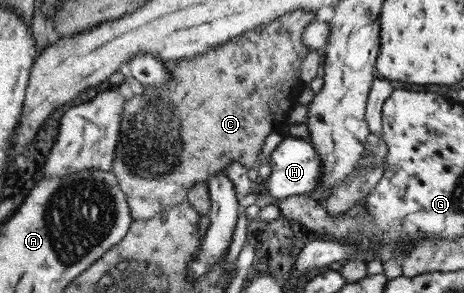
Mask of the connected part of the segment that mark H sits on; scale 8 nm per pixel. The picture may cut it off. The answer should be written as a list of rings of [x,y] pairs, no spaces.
[[[282,135],[281,141],[269,154],[269,157],[270,176],[267,180],[267,189],[275,198],[274,204],[292,195],[308,193],[318,186],[319,178],[323,173],[323,166],[321,160],[317,157],[316,149],[308,138]]]

